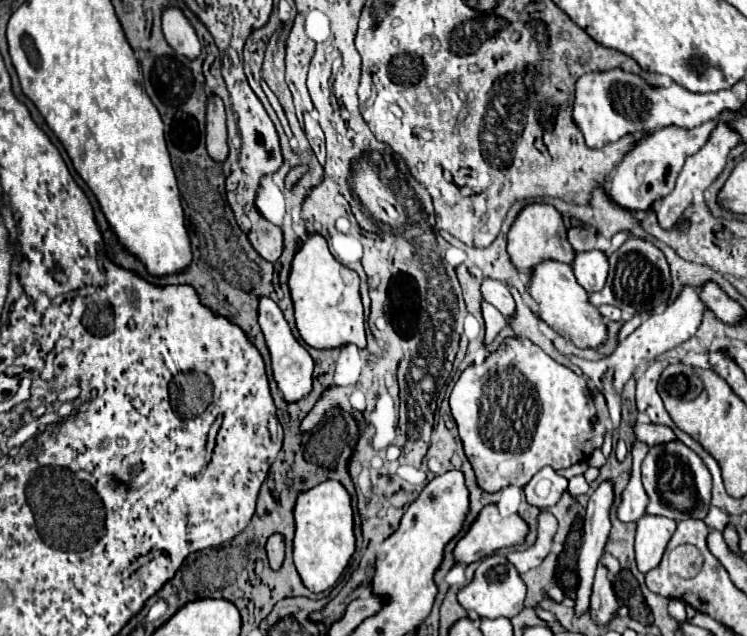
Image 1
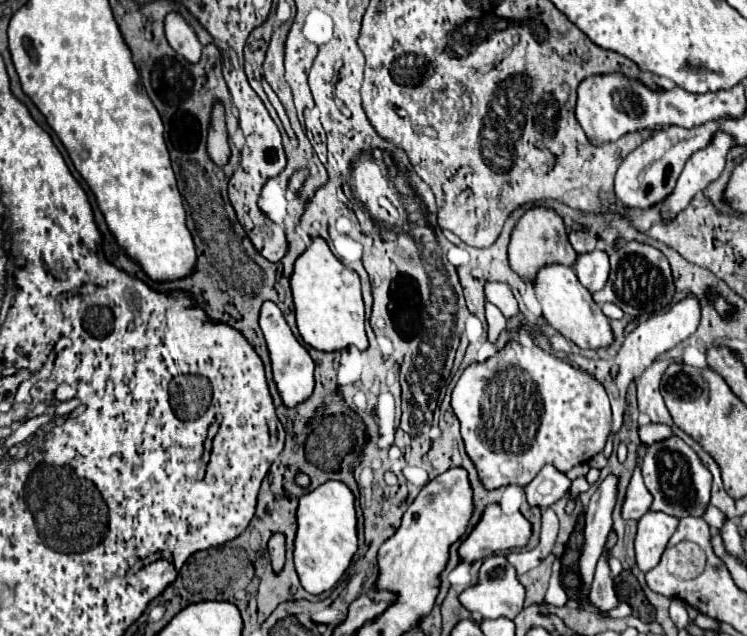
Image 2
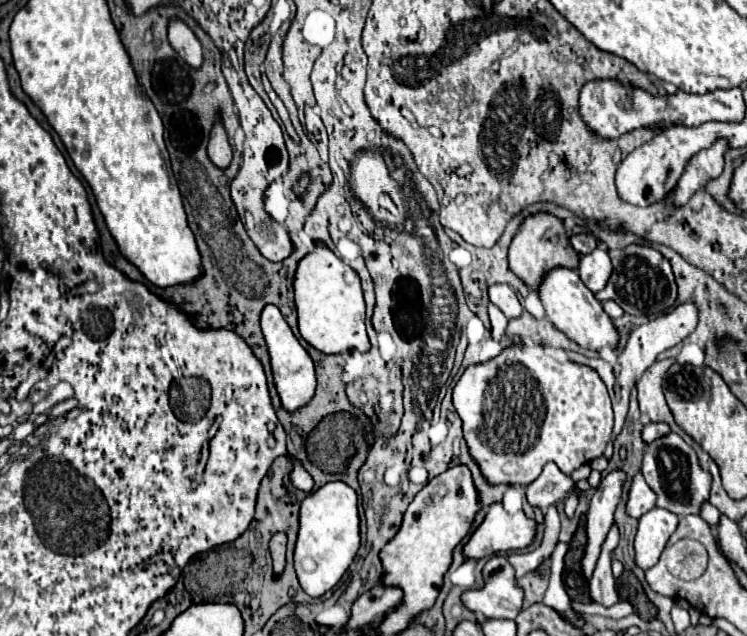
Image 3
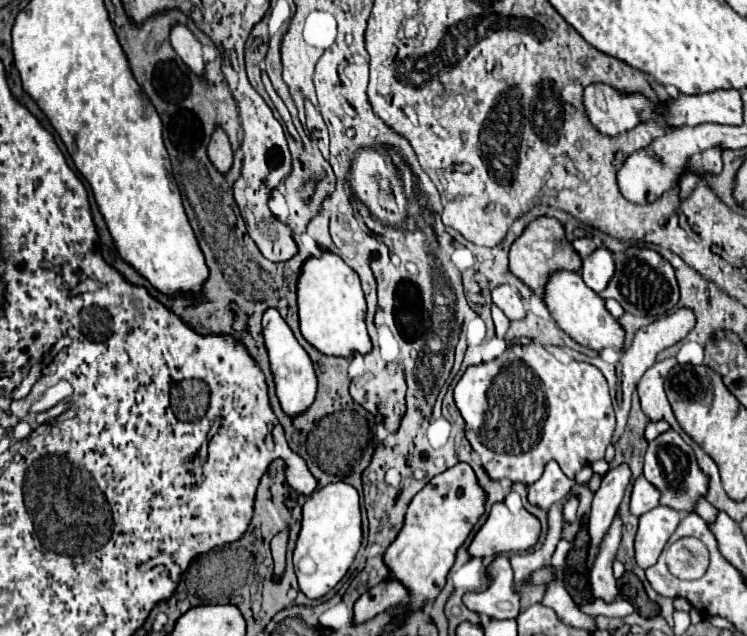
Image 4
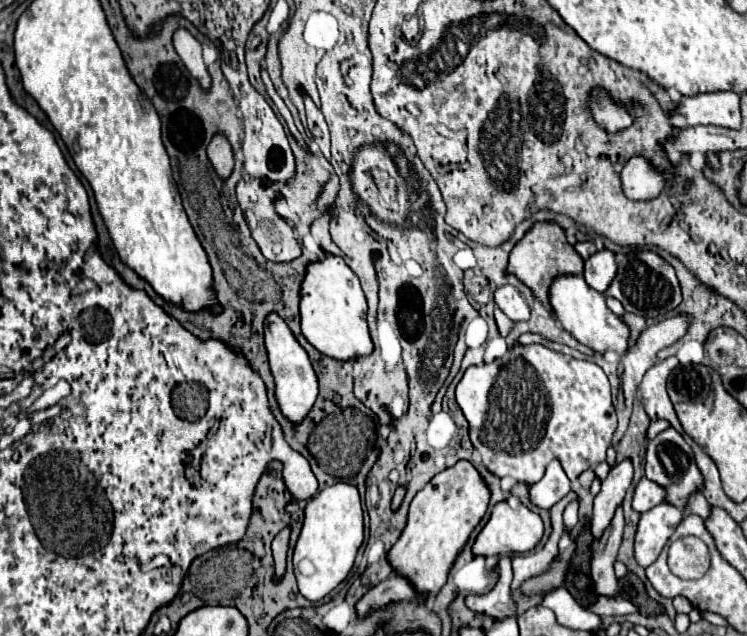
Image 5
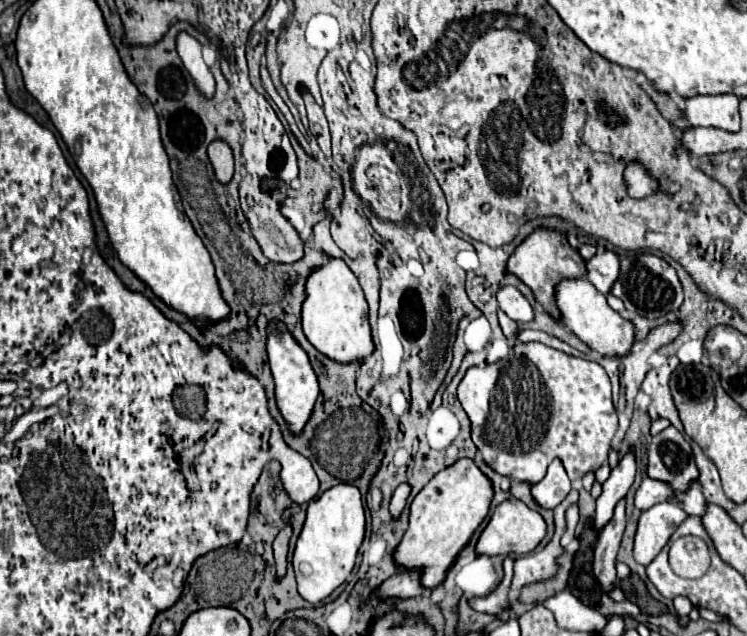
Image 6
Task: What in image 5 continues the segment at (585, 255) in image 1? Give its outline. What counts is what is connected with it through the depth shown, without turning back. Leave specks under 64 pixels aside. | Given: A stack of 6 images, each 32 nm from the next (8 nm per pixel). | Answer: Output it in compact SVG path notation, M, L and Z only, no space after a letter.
M610 250L596 252L584 264L584 278L598 292L606 292L614 276L616 276L616 258L614 252Z

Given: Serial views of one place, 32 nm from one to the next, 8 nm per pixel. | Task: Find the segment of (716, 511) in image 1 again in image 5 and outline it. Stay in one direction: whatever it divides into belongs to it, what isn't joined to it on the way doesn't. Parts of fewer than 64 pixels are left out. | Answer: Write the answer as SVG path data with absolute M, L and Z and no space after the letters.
M692 492L692 496L688 496L688 504L684 506L684 512L696 514L700 518L708 518L710 516L710 504L702 496L702 492Z

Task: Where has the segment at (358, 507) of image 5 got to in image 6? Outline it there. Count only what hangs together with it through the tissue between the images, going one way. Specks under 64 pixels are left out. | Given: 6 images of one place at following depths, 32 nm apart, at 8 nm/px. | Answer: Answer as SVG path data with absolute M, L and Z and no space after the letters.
M338 484L308 504L306 522L298 536L292 566L298 580L298 594L318 604L342 586L356 564L358 548L366 532L366 514L360 490L352 484Z

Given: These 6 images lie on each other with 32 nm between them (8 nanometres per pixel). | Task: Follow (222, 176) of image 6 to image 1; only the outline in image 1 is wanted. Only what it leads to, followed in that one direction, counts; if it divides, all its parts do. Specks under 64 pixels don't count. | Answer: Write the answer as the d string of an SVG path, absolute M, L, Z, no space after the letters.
M212 96L208 102L208 118L206 118L206 146L208 154L216 162L224 162L228 158L228 140L226 140L226 114L220 98Z

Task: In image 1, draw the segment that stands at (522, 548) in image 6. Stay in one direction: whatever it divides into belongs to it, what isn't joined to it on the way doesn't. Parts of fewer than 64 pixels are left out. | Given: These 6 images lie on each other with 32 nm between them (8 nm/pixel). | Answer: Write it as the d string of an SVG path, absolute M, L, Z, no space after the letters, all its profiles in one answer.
M488 504L476 522L470 526L466 536L454 548L454 558L458 562L472 564L492 556L496 550L524 544L528 536L528 524L520 514L500 516L496 504Z

